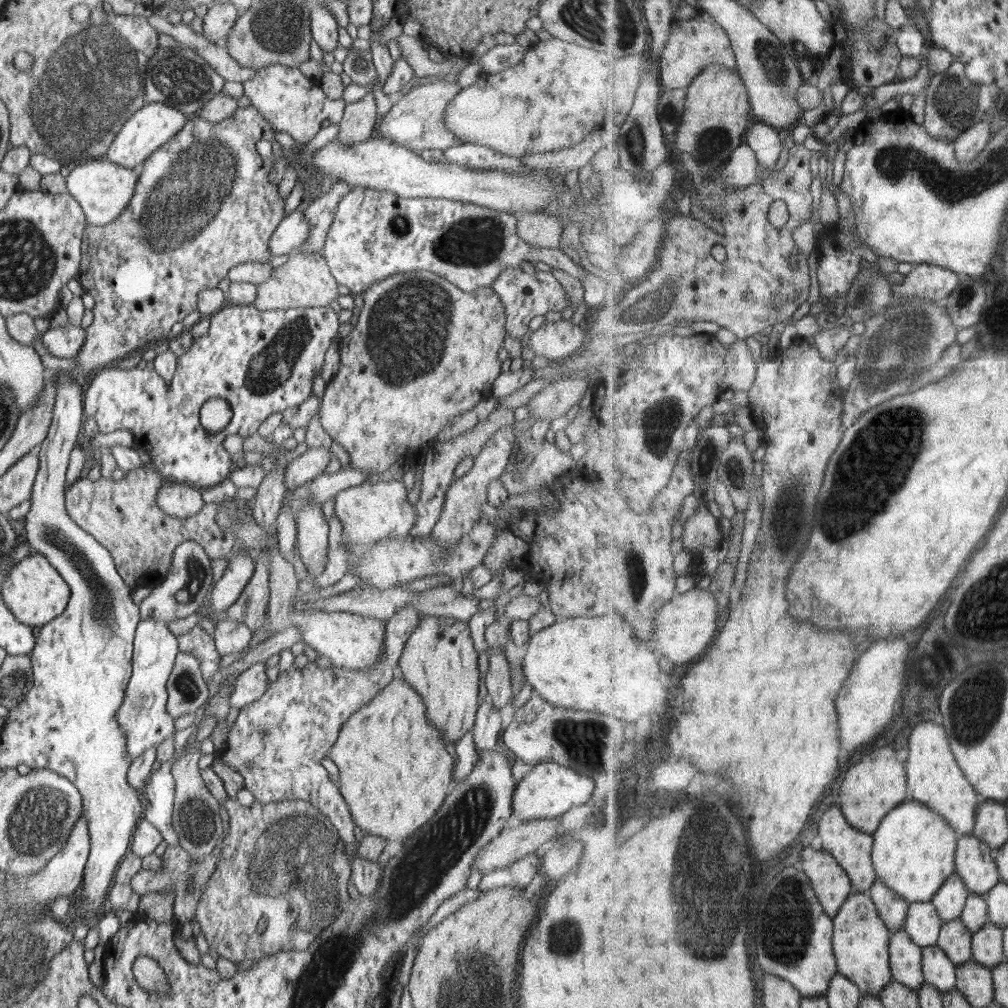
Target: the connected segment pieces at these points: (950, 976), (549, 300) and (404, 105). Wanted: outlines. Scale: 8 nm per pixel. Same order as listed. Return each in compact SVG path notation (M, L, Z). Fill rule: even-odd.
M939 944L925 947L925 973L928 983L944 991L958 989L959 965Z
M508 267L490 287L504 306L506 332L519 339L528 333L528 324L534 316L542 316L552 311L561 313L571 304L562 284L550 272L542 272L536 268L535 272L530 274L523 272L520 267Z
M443 80L412 87L405 95L394 98L392 107L384 117L380 115L375 125L375 134L393 140L418 154L424 150L443 152L447 148L460 144L459 138L443 123L444 109L460 89L462 88L458 83Z

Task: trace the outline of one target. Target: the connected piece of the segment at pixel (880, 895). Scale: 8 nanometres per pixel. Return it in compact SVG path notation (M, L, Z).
M881 879L877 881L868 893L875 899L882 918L888 923L894 933L906 930L912 904L910 900L903 894L896 892Z

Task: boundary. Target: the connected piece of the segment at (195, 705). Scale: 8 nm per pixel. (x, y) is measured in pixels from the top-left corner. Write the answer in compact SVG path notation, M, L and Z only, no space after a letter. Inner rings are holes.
M179 651L167 680L167 714L174 720L195 713L210 698L199 662L193 654Z

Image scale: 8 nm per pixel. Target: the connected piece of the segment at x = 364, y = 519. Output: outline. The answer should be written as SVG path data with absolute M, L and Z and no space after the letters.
M378 481L346 487L334 497L334 515L342 523L344 538L361 552L369 552L385 538L405 538L415 523L415 507L408 503L404 481Z

